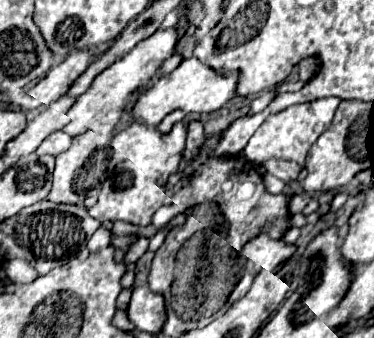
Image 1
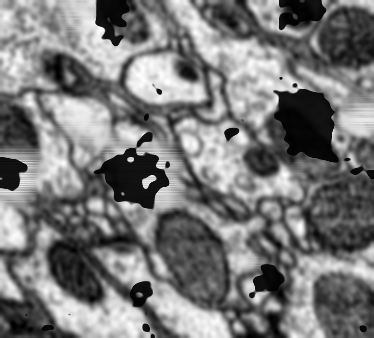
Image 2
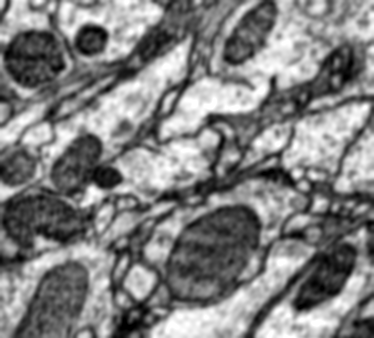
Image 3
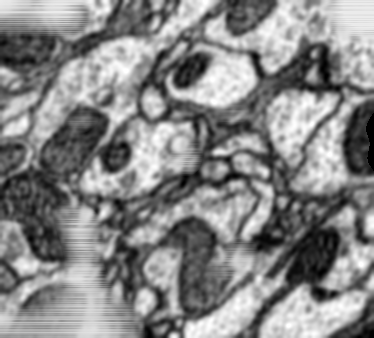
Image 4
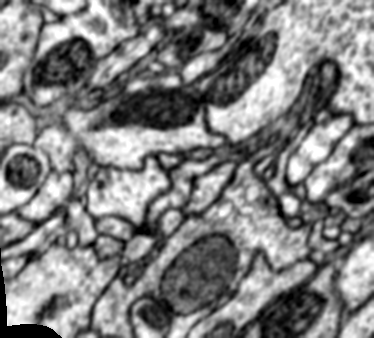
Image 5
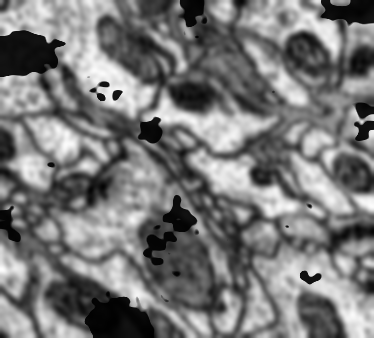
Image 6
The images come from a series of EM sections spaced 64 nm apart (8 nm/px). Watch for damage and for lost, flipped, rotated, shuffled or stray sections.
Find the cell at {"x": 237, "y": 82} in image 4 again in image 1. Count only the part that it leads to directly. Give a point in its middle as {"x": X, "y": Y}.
{"x": 197, "y": 87}

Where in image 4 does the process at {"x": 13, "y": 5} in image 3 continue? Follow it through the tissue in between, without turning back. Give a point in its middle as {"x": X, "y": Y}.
{"x": 17, "y": 40}

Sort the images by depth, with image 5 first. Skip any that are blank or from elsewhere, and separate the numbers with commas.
5, 6, 1, 3, 2, 4

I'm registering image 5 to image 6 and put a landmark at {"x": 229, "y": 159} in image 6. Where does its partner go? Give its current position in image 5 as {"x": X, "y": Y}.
{"x": 127, "y": 167}

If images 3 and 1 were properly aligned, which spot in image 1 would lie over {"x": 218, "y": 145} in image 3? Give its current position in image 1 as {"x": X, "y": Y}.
{"x": 186, "y": 137}

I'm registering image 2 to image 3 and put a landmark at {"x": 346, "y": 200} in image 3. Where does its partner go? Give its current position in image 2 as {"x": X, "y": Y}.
{"x": 67, "y": 205}

